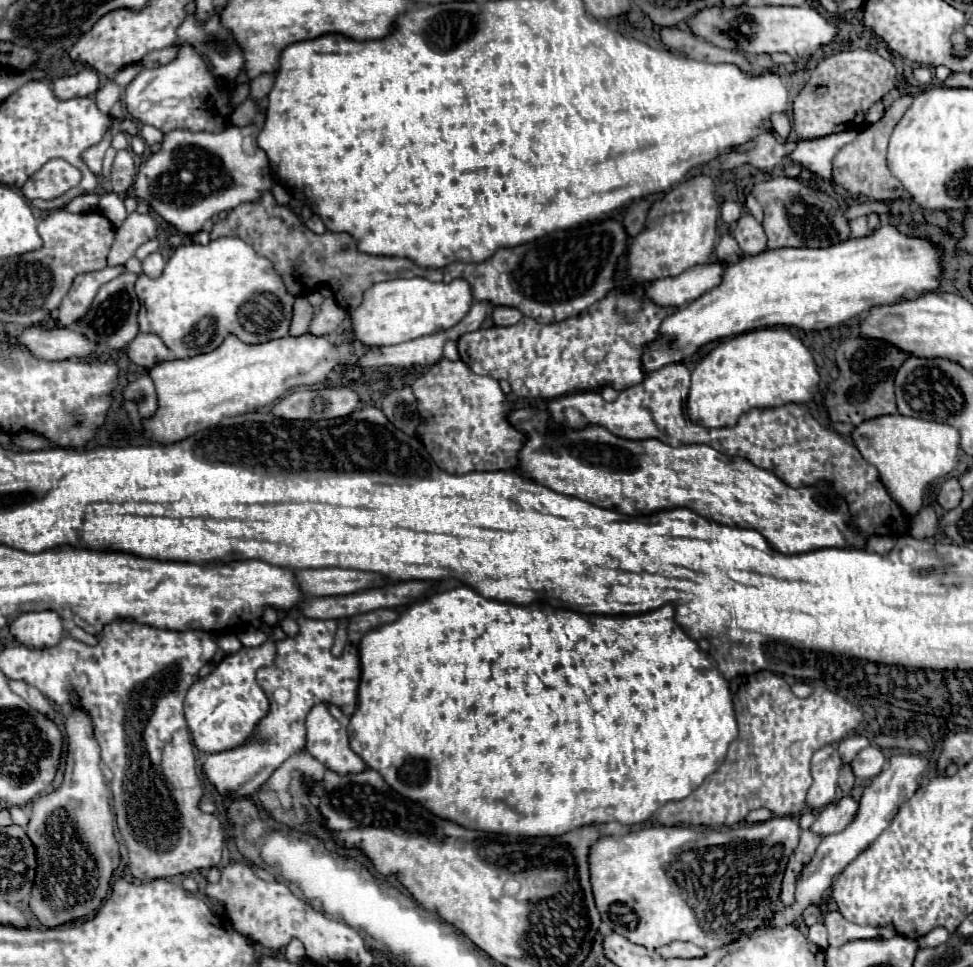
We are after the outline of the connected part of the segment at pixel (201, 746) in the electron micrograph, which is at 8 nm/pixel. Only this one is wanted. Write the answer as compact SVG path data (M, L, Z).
M265 641L261 647L247 649L233 655L225 655L215 671L199 679L185 697L185 719L193 737L193 743L199 751L219 753L235 749L249 741L257 723L269 713L269 699L255 681L255 673L261 667L273 665L277 657L275 643Z

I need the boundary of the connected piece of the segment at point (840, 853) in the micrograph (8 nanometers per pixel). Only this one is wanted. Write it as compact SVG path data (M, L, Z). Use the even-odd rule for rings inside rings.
M893 755L889 759L889 767L883 769L863 791L861 797L861 809L857 813L857 821L853 821L849 825L849 829L835 833L835 835L827 835L821 845L817 847L817 853L813 857L813 861L803 869L799 883L797 883L797 891L795 891L795 905L785 907L781 913L777 913L777 917L773 919L771 927L785 927L789 923L793 923L795 919L801 917L801 913L817 903L823 895L823 891L831 885L831 879L841 873L863 849L867 849L893 821L893 817L897 815L899 807L913 797L913 793L919 789L919 779L927 767L927 759L921 755Z

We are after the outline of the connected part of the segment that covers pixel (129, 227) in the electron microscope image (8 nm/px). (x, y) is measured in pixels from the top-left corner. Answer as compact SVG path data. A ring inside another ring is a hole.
M131 213L121 223L121 227L115 233L115 243L109 251L107 265L125 265L127 259L135 255L135 249L143 245L145 241L153 239L157 235L157 225L151 215Z

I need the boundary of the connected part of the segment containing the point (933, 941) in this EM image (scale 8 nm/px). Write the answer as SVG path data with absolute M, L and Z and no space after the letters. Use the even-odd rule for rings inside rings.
M938 927L930 931L925 936L918 939L920 948L937 947L941 943L949 940L950 933L943 927Z

